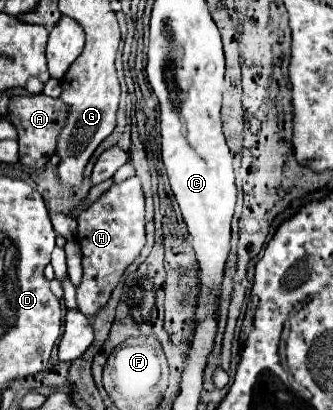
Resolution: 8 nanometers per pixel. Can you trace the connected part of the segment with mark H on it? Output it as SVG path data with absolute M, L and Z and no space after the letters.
M139 177L113 185L77 217L77 243L83 253L83 279L77 287L77 303L83 315L95 315L107 305L125 269L145 245L145 197Z

